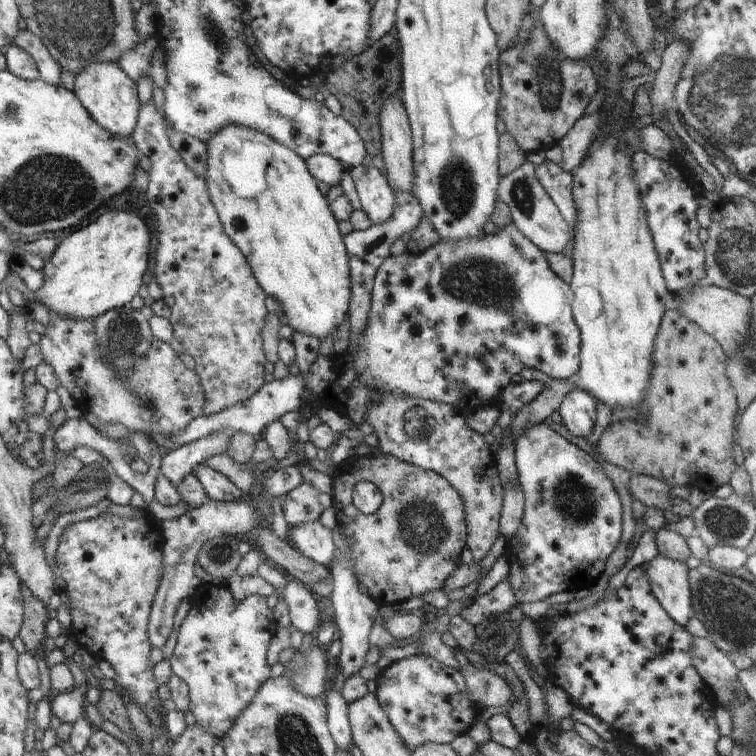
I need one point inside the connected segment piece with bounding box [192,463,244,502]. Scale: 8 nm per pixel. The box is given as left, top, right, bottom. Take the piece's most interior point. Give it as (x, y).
(216, 485)

